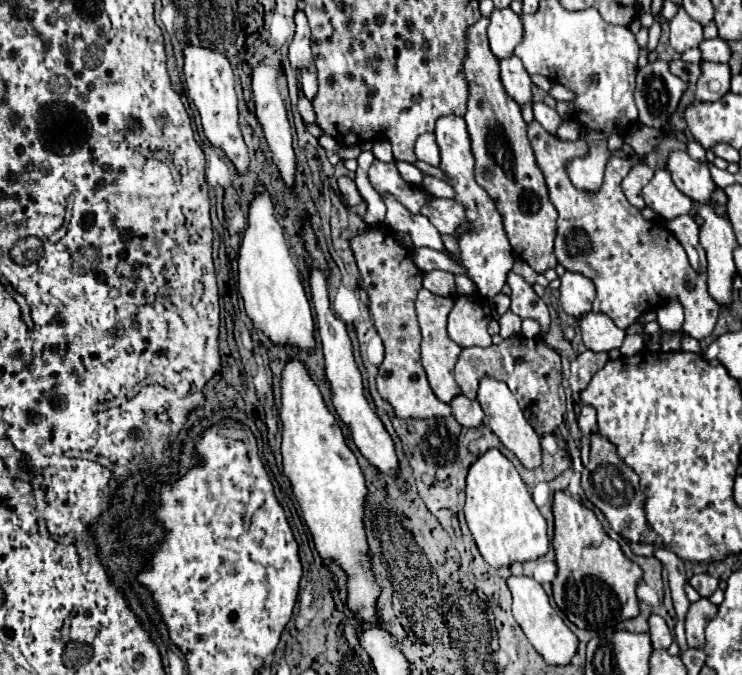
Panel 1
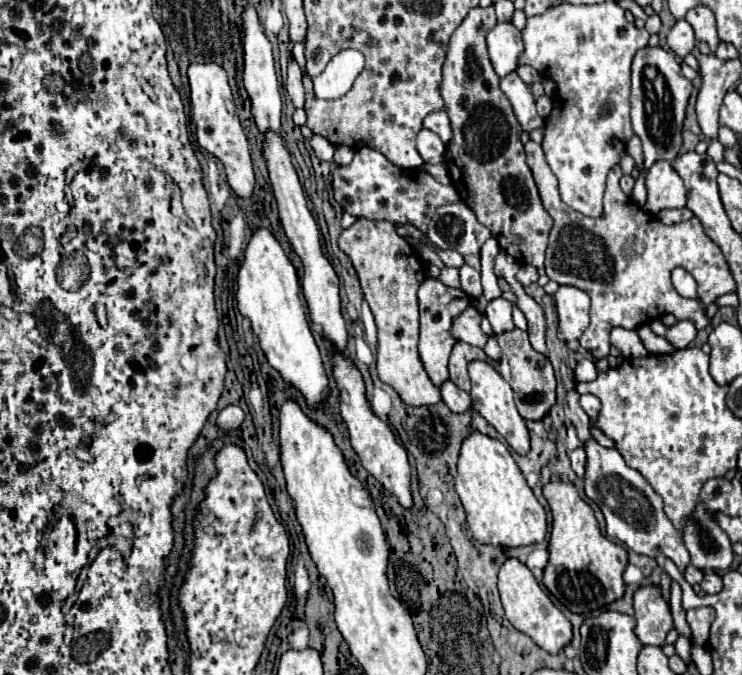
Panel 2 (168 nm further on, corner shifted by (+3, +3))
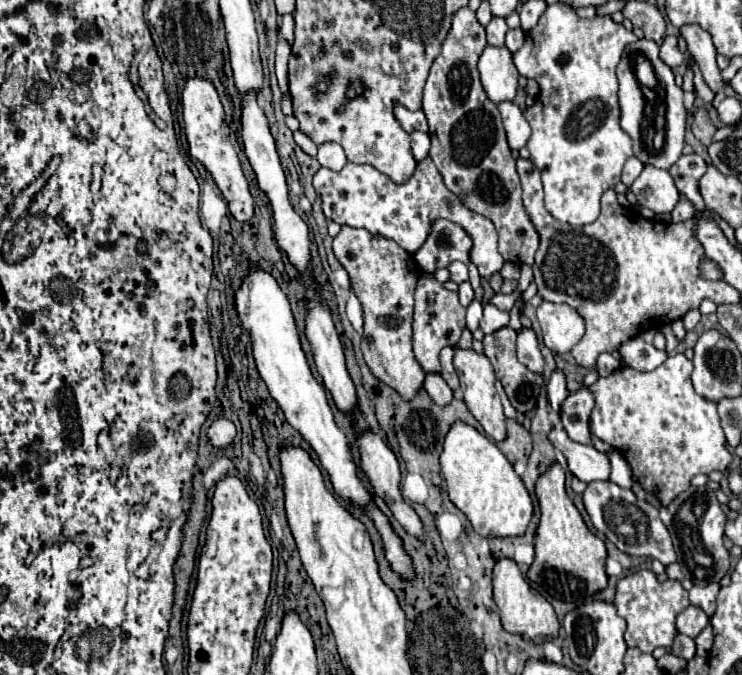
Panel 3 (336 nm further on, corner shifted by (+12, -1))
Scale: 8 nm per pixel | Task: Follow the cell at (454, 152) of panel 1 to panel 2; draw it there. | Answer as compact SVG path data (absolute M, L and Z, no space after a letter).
M433 111L429 113L425 119L423 119L423 127L435 131L443 143L449 143L449 137L451 137L451 125L449 125L449 117L445 111Z

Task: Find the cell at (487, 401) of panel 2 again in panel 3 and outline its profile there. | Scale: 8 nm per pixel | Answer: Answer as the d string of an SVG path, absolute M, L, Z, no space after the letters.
M456 347L454 367L460 377L460 389L464 391L464 403L468 405L468 411L484 427L488 437L492 437L494 441L504 441L506 439L506 415L502 411L502 403L500 403L500 397L494 387L496 375L494 375L494 367L488 361L488 357L476 353L474 349L458 349Z

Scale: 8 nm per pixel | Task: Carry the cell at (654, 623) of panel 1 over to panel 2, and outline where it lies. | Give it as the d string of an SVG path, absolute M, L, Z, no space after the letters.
M641 585L633 595L633 607L635 607L635 635L643 645L665 645L667 633L673 629L673 617L669 609L669 601L661 595L661 585Z

